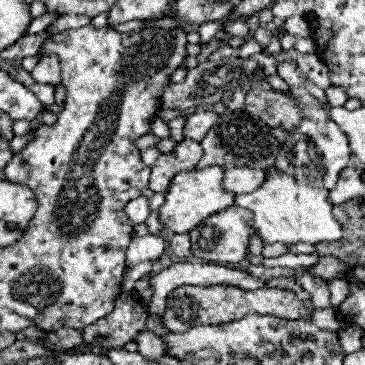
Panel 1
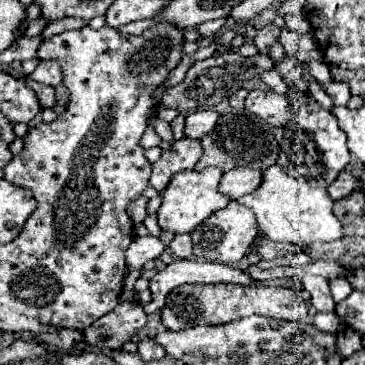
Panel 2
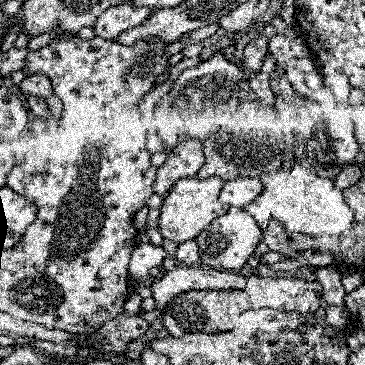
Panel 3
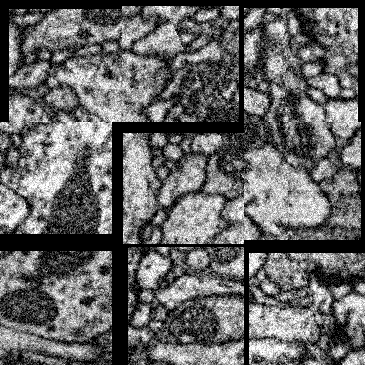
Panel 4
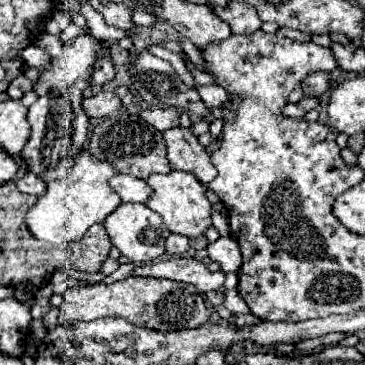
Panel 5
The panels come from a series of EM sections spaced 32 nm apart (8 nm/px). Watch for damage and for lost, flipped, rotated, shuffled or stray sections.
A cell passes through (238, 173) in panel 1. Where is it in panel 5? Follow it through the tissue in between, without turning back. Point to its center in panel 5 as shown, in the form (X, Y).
(132, 190)

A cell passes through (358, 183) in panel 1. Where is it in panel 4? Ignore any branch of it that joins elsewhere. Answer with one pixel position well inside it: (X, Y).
(325, 171)

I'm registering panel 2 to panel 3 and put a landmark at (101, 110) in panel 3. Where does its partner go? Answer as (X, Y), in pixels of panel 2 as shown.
(111, 99)

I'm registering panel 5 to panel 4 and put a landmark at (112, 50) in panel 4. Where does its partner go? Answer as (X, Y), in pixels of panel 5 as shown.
(267, 30)

